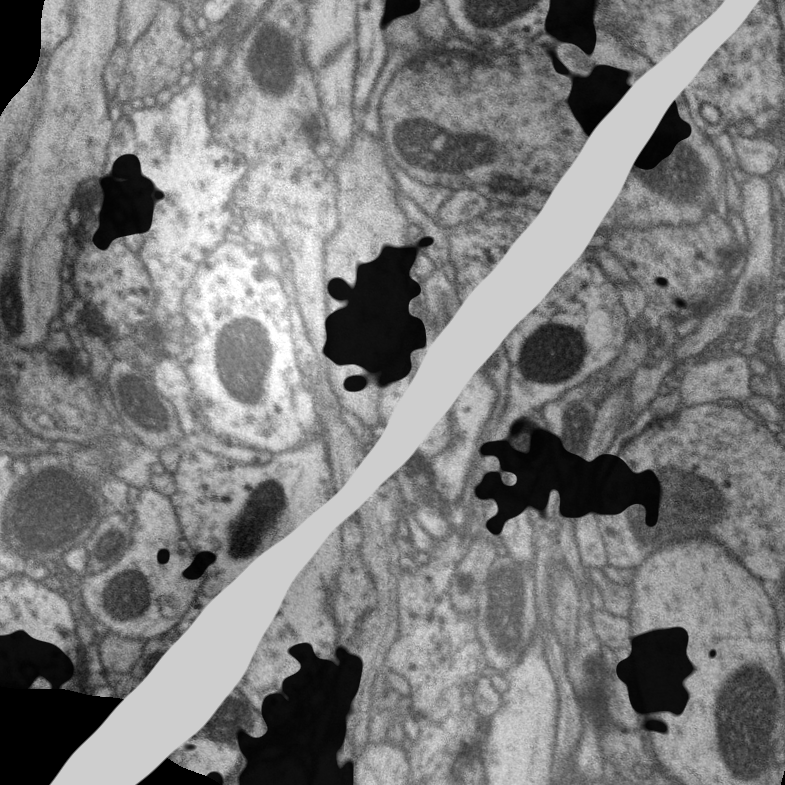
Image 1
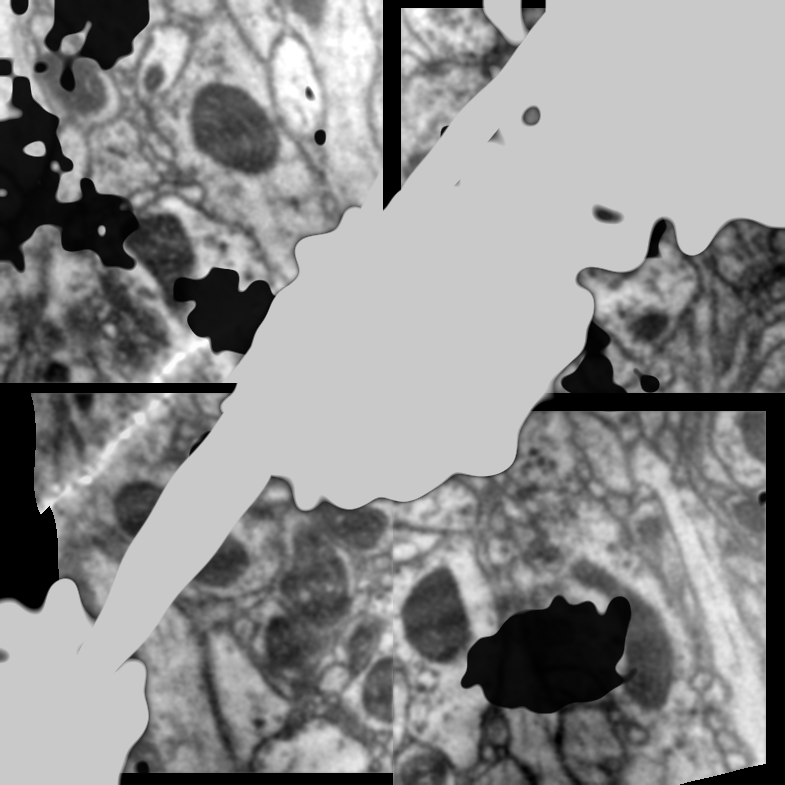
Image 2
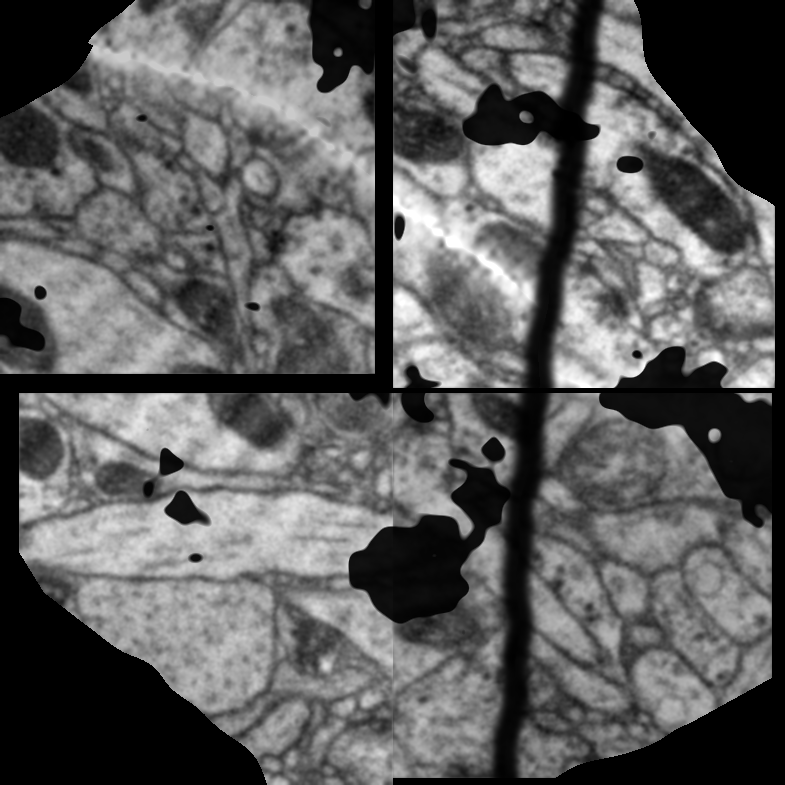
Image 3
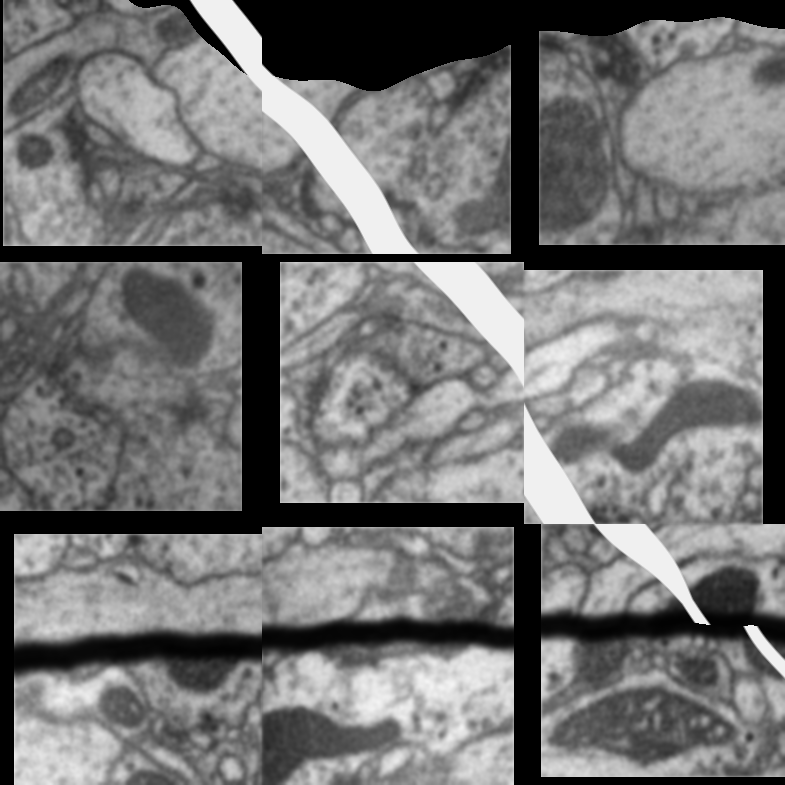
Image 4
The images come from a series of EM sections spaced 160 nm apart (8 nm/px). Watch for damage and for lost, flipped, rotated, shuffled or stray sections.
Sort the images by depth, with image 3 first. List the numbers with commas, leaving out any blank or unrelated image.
3, 1, 2, 4

